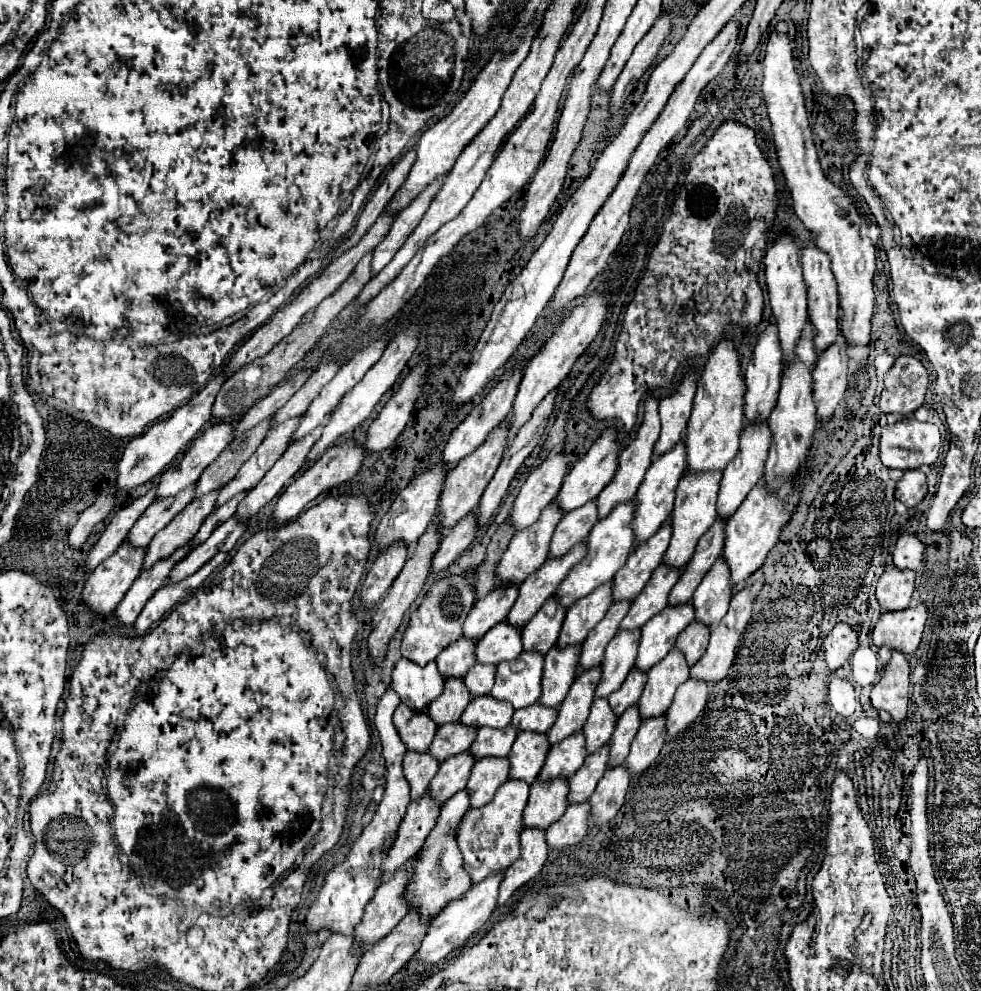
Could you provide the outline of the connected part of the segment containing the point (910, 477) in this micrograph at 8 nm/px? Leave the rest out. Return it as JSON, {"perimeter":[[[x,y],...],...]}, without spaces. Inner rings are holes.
{"perimeter":[[[918,469],[906,471],[896,483],[896,499],[906,507],[916,507],[926,497],[926,475]]]}

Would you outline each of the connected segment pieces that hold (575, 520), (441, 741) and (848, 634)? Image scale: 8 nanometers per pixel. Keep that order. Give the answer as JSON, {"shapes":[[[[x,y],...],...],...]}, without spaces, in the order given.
{"shapes":[[[[594,501],[586,503],[586,507],[578,507],[578,511],[570,511],[570,515],[564,515],[550,541],[548,557],[566,555],[574,545],[586,539],[594,523],[596,523],[596,503]]],[[[460,721],[450,723],[450,725],[440,725],[428,753],[434,755],[434,759],[438,759],[442,763],[448,757],[466,753],[470,743],[474,741],[474,735],[476,735],[476,731],[470,731],[468,727],[462,727]]],[[[836,623],[834,629],[824,639],[824,653],[828,667],[830,669],[842,667],[856,647],[858,647],[858,635],[854,633],[854,629],[846,623]]]]}

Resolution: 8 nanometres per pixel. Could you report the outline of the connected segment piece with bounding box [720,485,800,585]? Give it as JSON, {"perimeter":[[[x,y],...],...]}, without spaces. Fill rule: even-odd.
{"perimeter":[[[756,485],[748,493],[744,503],[738,507],[738,511],[726,521],[724,547],[722,547],[720,557],[730,567],[730,583],[732,585],[748,579],[764,563],[768,551],[778,543],[780,529],[790,521],[790,515],[794,513],[798,499],[800,499],[800,493],[794,495],[796,503],[778,503],[778,499],[774,499],[774,495],[766,495],[766,491],[762,491],[762,485]]]}

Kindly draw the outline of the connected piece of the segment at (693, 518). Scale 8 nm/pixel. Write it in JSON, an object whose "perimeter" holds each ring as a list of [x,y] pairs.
{"perimeter":[[[684,475],[680,479],[678,489],[676,489],[674,511],[670,517],[672,539],[670,539],[670,545],[662,559],[664,565],[674,567],[674,569],[684,569],[698,545],[698,539],[714,525],[714,521],[718,517],[716,515],[716,493],[720,487],[720,479],[722,479],[722,475]]]}

